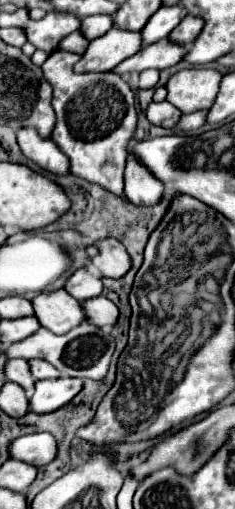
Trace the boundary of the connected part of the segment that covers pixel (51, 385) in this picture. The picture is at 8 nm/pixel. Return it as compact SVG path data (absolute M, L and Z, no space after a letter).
M56 378L56 380L38 380L36 392L30 398L30 410L36 414L48 414L66 406L84 386L80 378Z

